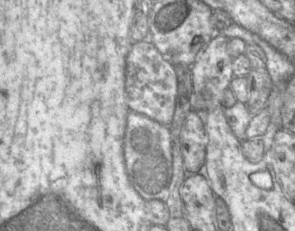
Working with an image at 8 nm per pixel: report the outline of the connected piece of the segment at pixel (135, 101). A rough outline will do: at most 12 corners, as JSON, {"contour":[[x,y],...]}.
{"contour":[[150,40],[126,57],[130,111],[170,126],[174,65]]}

